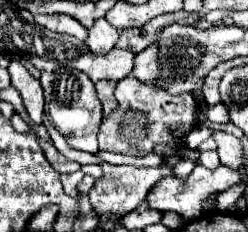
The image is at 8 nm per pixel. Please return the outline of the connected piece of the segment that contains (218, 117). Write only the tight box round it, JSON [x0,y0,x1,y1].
[207,103,230,124]

